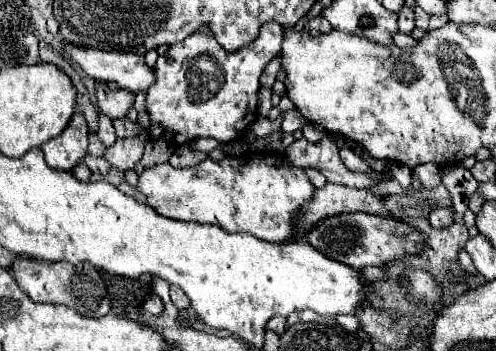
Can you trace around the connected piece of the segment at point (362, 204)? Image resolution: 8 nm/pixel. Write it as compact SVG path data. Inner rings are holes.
M325 185L315 191L313 201L299 217L299 225L305 229L319 219L339 215L339 213L383 213L387 195L375 195L367 189L351 189L345 185Z

